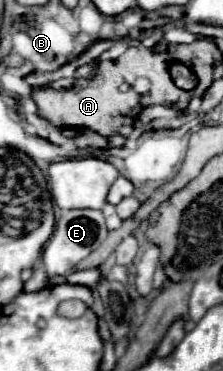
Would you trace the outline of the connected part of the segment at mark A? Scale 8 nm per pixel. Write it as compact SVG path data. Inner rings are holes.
M159 43L155 49L145 49L143 45L137 47L129 47L125 55L119 57L119 61L113 61L109 65L99 65L99 73L89 79L87 83L79 83L69 91L55 91L51 87L39 89L33 93L33 99L39 107L39 115L45 117L49 123L53 123L55 127L75 127L75 129L91 129L103 137L111 137L119 131L121 125L133 125L135 119L127 119L127 93L123 93L121 97L121 89L123 85L127 85L127 79L137 79L139 75L147 77L151 81L151 99L147 97L139 97L137 101L137 109L149 107L149 105L167 105L173 107L177 111L185 111L191 97L199 95L205 85L201 85L195 91L183 91L179 89L171 75L169 75L169 61L175 61L181 57L173 57L171 55L171 47L163 47L163 43ZM123 101L123 103L121 103Z

